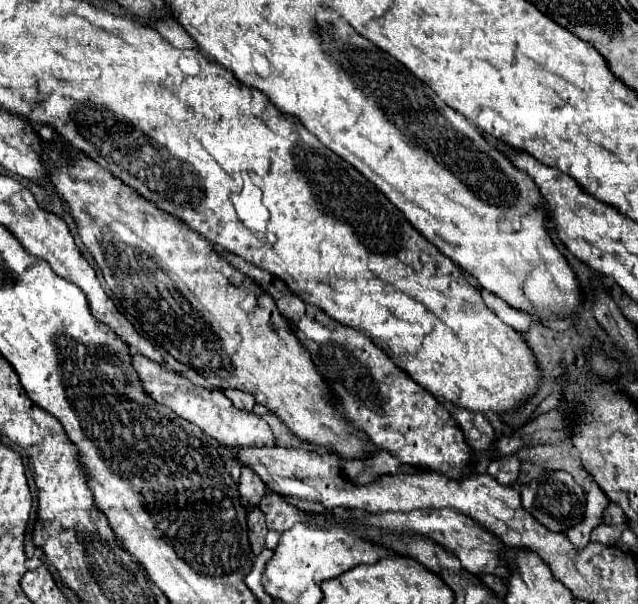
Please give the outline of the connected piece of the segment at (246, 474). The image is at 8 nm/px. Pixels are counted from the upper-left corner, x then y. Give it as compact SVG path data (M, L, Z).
M245 466L241 470L241 478L239 478L239 492L241 492L243 504L259 504L265 490L267 490L267 486L263 484L263 480L249 466Z

